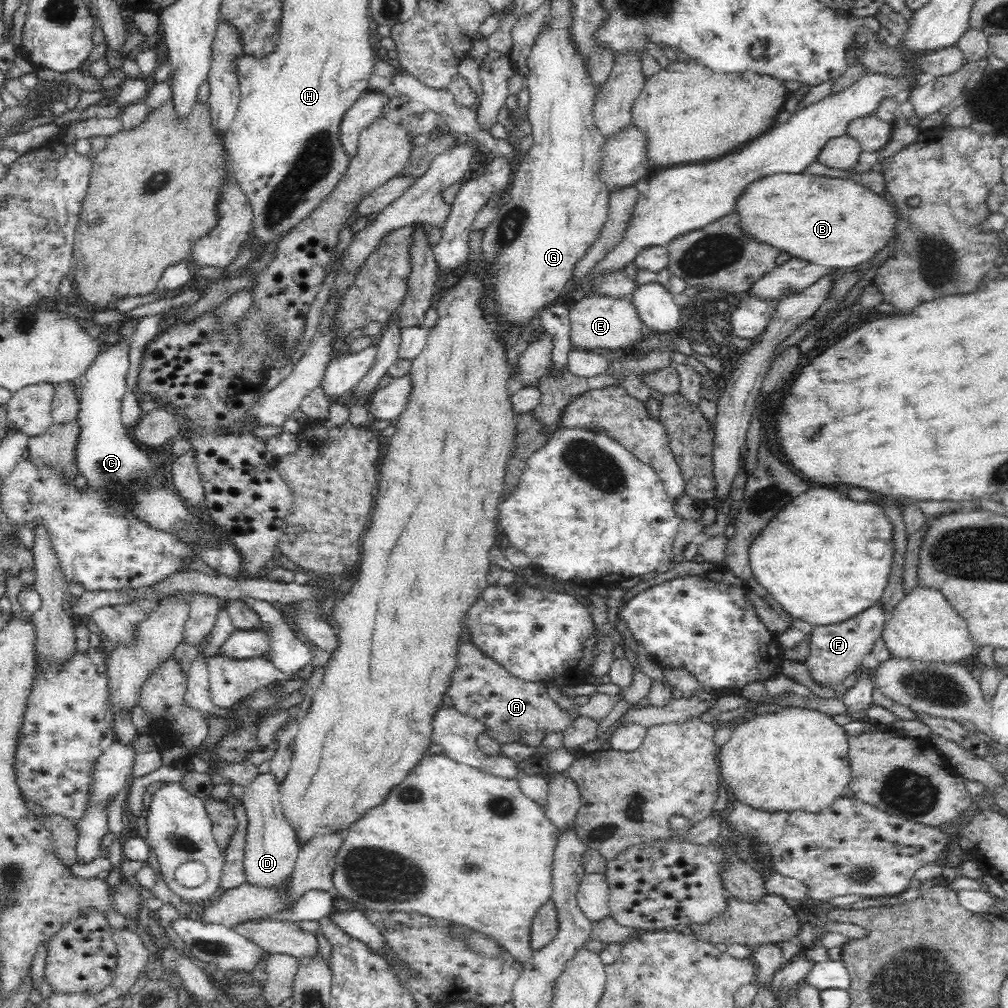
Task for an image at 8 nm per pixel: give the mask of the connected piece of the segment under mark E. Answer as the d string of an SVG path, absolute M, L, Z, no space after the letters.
M630 296L584 297L569 308L571 345L582 350L626 349L642 338L641 318Z

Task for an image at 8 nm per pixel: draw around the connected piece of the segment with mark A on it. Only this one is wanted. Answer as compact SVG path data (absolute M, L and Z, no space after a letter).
M473 642L461 644L457 653L458 664L452 674L452 684L447 695L458 712L483 722L487 726L487 733L496 742L518 743L518 736L522 732L565 731L573 723L570 715L552 701L546 687L514 677L499 662L484 654Z

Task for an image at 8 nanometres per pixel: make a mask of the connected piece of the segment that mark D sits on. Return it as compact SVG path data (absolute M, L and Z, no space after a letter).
M270 772L252 778L244 787L245 812L248 818L247 835L243 850L243 863L246 880L256 886L273 886L280 888L284 880L292 874L299 853L296 845L296 833L280 810L280 796L276 777Z

